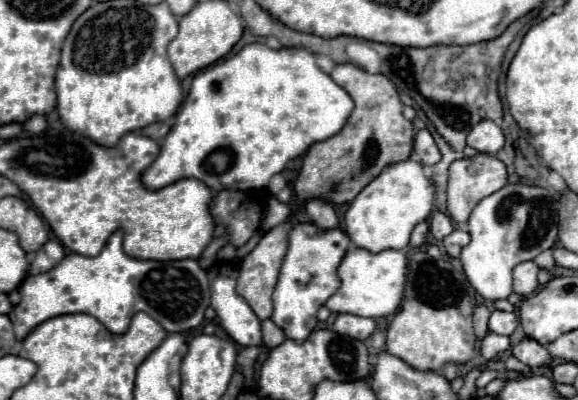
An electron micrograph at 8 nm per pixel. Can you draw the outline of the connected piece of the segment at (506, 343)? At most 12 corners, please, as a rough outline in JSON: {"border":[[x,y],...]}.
{"border":[[488,333],[482,359],[490,361],[510,347],[510,337]]}

